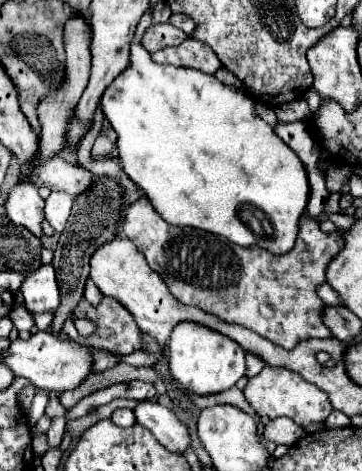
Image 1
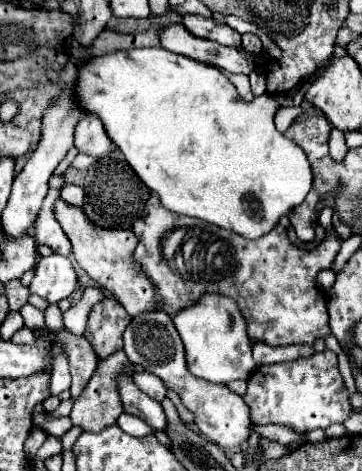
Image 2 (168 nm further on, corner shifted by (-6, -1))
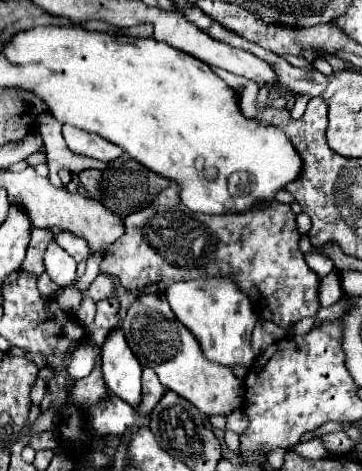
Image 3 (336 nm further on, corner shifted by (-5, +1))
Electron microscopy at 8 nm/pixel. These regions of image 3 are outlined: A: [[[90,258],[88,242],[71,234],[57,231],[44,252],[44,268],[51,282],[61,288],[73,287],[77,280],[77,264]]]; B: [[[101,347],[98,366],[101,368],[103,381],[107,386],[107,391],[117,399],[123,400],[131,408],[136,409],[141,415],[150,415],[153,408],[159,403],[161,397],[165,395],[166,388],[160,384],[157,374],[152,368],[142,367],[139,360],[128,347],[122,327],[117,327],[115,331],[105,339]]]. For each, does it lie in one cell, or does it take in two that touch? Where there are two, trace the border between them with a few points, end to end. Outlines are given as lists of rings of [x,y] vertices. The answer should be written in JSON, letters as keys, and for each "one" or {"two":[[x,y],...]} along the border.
{"A":{"two":[[54,240],[66,251],[78,262]]},"B":{"two":[[142,367],[141,404],[136,409]]}}

